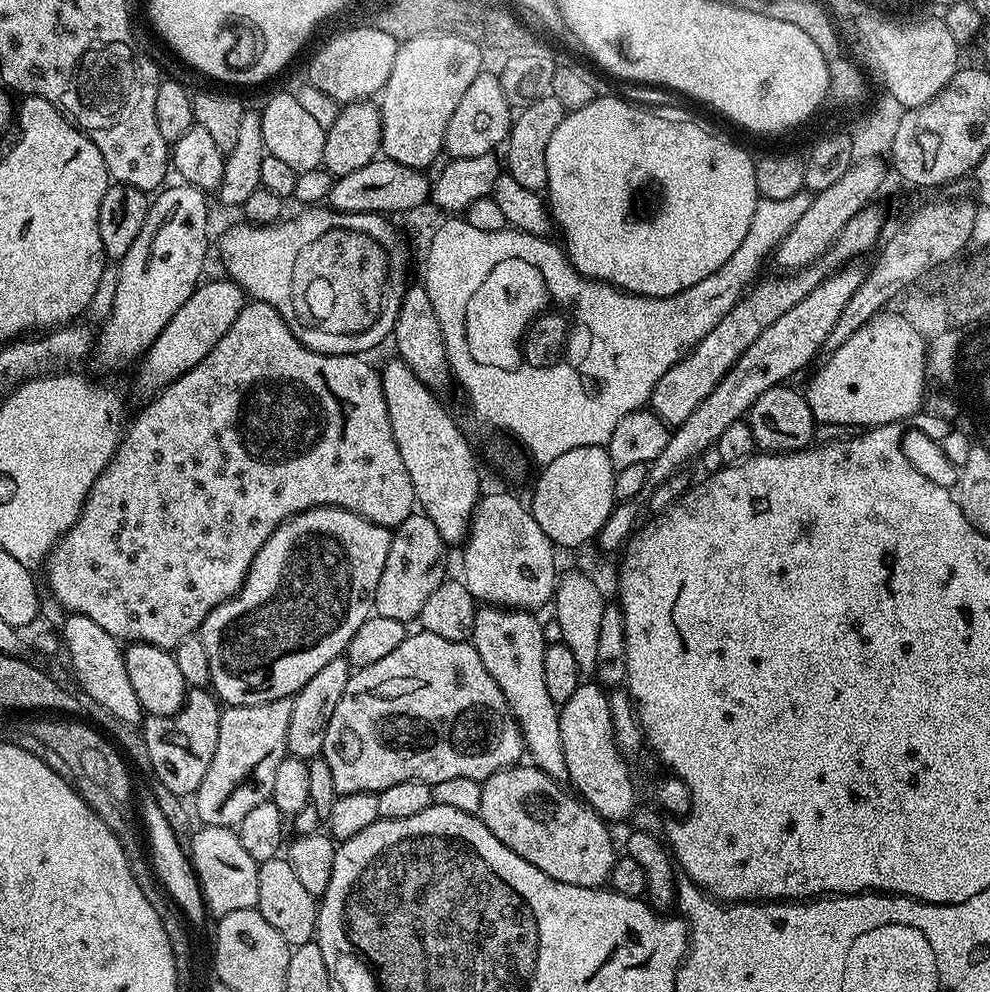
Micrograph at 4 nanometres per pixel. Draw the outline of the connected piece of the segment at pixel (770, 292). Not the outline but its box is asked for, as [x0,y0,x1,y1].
[651,266,822,426]

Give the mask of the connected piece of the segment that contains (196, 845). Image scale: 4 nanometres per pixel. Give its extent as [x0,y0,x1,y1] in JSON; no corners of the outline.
[190,824,260,918]

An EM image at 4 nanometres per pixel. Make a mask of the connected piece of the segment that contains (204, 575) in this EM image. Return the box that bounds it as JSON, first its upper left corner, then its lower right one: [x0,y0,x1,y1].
[48,300,417,650]

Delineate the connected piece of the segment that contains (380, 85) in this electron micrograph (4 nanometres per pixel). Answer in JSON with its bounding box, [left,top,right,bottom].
[307,24,400,104]

